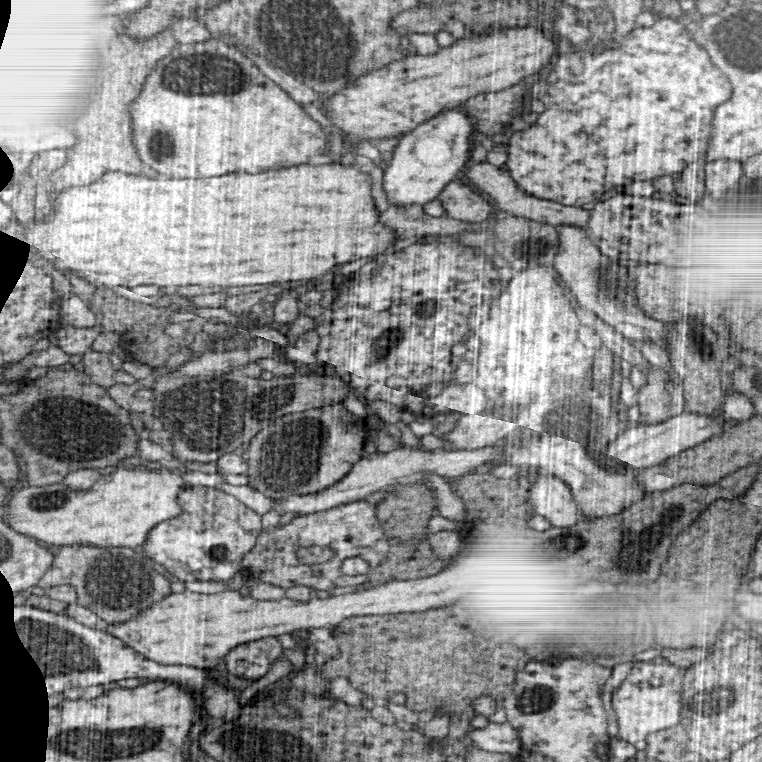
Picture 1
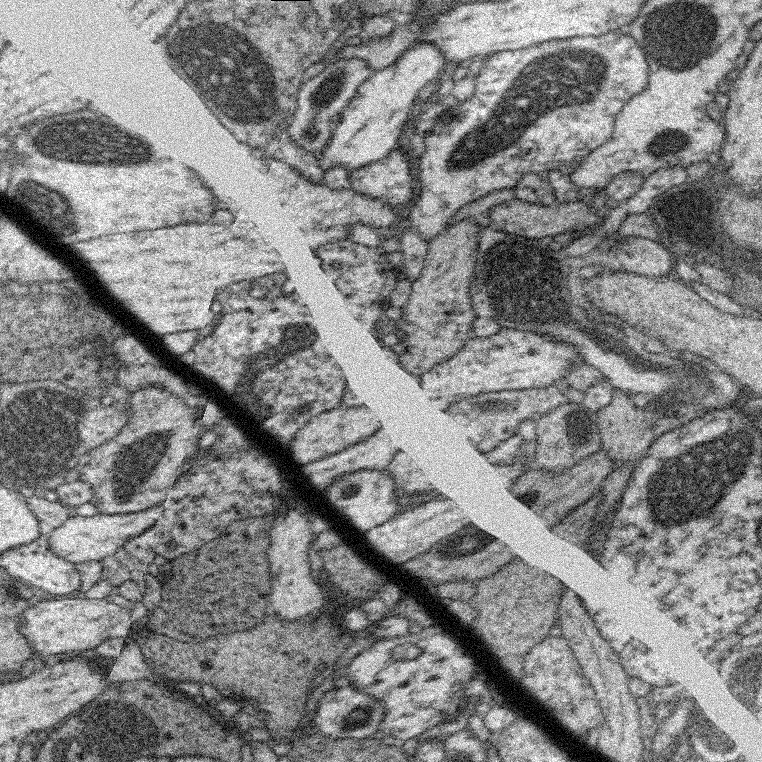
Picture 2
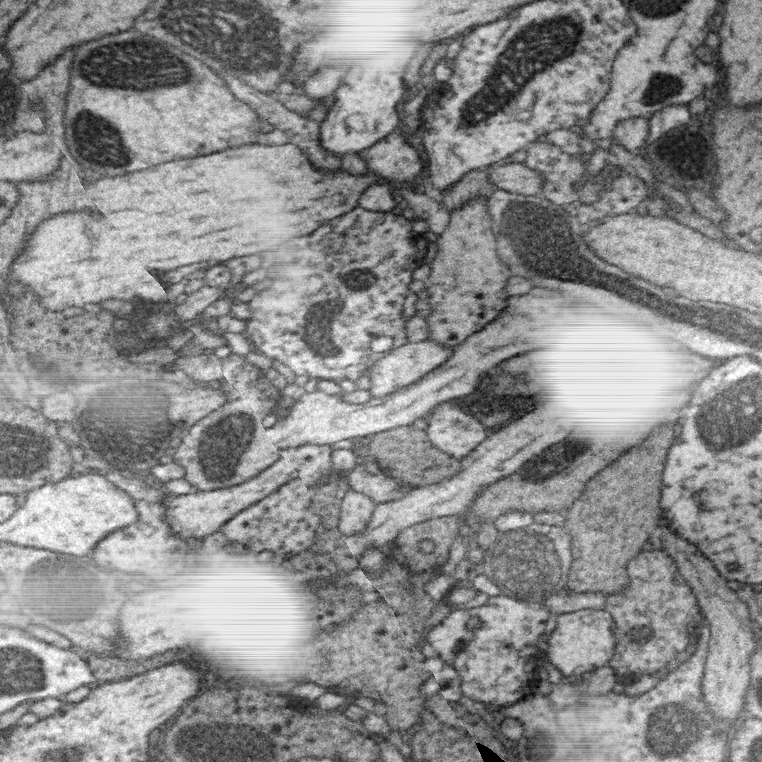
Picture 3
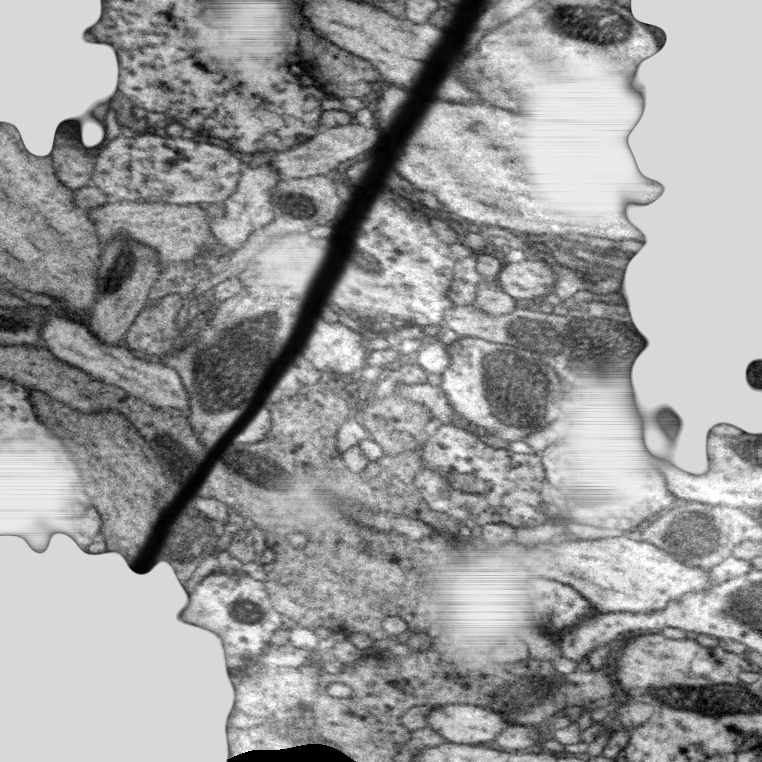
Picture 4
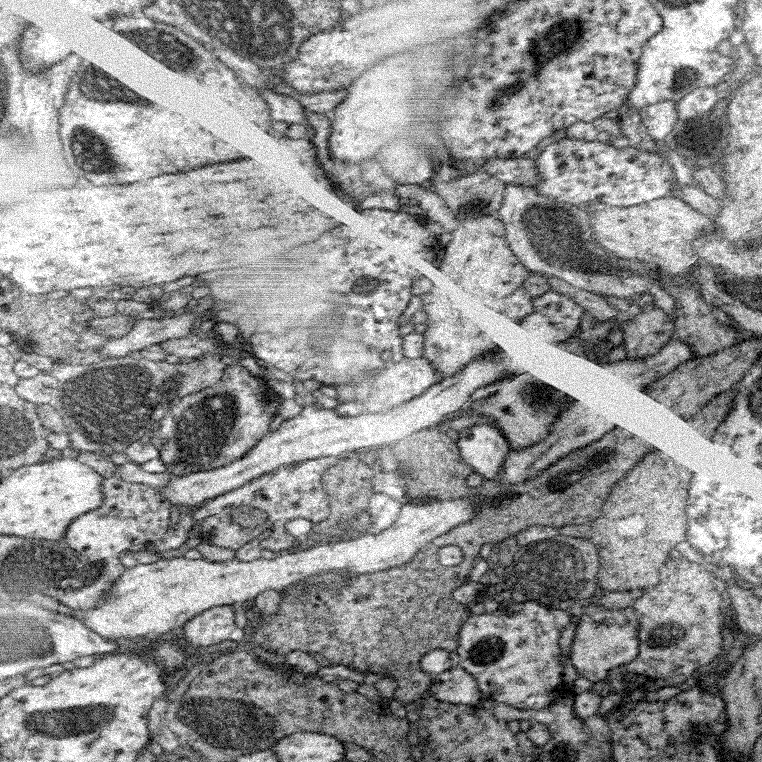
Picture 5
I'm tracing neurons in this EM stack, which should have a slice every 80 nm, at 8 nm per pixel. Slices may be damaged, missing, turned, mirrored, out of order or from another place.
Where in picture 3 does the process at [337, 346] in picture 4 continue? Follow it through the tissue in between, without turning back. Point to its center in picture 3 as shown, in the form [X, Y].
[398, 368]

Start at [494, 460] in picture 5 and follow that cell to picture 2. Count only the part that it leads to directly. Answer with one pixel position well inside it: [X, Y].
[365, 500]

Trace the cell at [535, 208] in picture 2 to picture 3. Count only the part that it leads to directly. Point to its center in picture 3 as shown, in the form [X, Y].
[515, 179]

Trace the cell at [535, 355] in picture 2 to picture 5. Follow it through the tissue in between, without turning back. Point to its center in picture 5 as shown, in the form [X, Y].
[317, 433]

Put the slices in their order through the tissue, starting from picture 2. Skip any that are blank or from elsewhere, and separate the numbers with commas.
2, 3, 5, 1, 4

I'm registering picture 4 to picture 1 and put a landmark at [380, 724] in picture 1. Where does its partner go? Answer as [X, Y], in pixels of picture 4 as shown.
[412, 653]

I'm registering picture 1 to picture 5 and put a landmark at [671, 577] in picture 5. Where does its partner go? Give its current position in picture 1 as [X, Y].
[724, 644]

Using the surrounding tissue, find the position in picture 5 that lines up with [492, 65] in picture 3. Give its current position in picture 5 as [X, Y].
[513, 59]

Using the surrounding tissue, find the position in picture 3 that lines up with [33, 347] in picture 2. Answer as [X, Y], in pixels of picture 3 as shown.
[100, 353]

